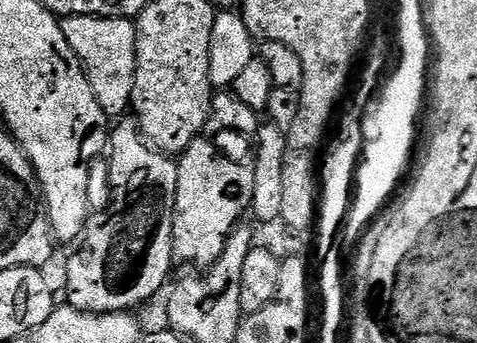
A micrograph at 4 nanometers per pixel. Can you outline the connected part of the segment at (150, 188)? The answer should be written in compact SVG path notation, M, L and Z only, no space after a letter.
M119 121L108 139L110 182L114 185L110 207L106 214L95 213L86 223L79 250L66 262L65 301L89 314L137 311L137 306L156 297L158 289L167 285L170 265L176 262L172 220L177 161L147 145L137 125L126 121Z

